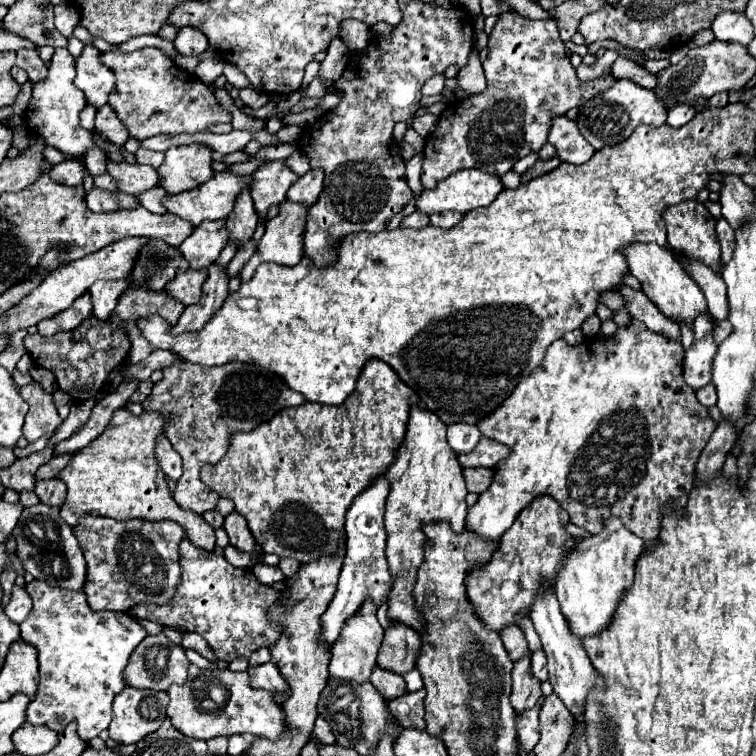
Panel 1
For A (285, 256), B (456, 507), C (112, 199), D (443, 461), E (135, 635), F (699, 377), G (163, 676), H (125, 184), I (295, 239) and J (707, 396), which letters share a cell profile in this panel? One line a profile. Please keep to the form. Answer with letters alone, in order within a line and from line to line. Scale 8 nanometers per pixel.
A I
B D
C
E
F
G
H
J

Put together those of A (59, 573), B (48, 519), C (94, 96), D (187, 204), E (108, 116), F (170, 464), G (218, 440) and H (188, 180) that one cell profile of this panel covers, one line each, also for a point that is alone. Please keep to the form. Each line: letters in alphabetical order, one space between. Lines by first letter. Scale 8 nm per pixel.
A B
C
D
E
F
G
H

